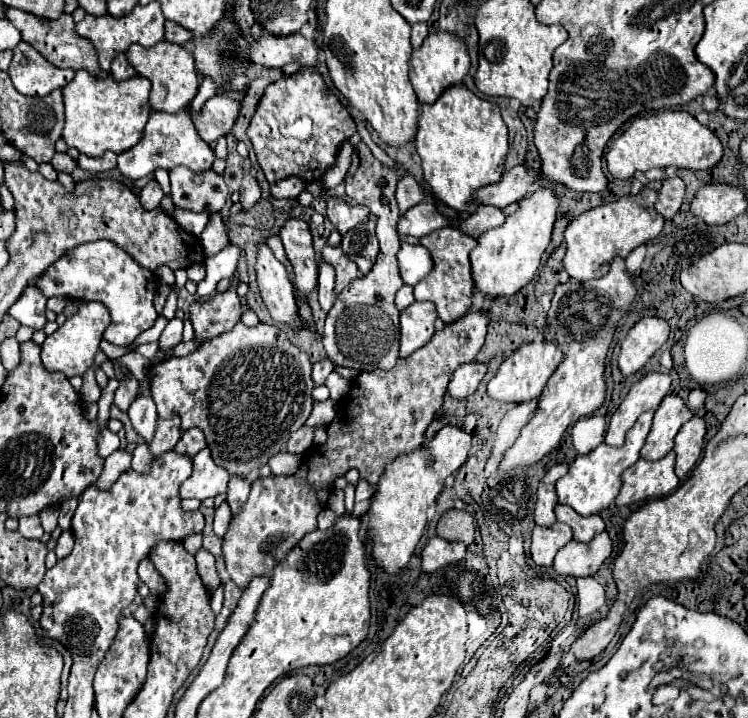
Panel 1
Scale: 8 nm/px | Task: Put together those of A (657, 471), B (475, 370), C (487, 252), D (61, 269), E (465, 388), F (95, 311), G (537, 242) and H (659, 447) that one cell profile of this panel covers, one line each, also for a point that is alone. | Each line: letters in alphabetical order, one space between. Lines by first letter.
A
B E
C G
D
F
H

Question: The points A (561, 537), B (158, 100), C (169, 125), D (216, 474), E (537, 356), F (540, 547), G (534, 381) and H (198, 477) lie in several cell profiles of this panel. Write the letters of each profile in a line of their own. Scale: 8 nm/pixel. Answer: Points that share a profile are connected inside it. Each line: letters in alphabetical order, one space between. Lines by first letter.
A F
B
C
D H
E G

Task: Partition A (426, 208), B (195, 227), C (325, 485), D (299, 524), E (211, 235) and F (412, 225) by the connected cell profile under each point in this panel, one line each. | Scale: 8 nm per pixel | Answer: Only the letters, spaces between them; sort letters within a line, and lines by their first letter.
A F
B
C D
E

